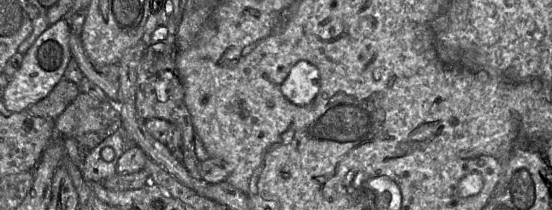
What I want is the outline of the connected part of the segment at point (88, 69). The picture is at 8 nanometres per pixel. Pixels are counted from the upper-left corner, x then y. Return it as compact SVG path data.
M72 32L69 37L69 48L84 77L99 86L108 96L109 100L117 105L120 87L119 65L100 65L94 63L84 50L81 36Z

